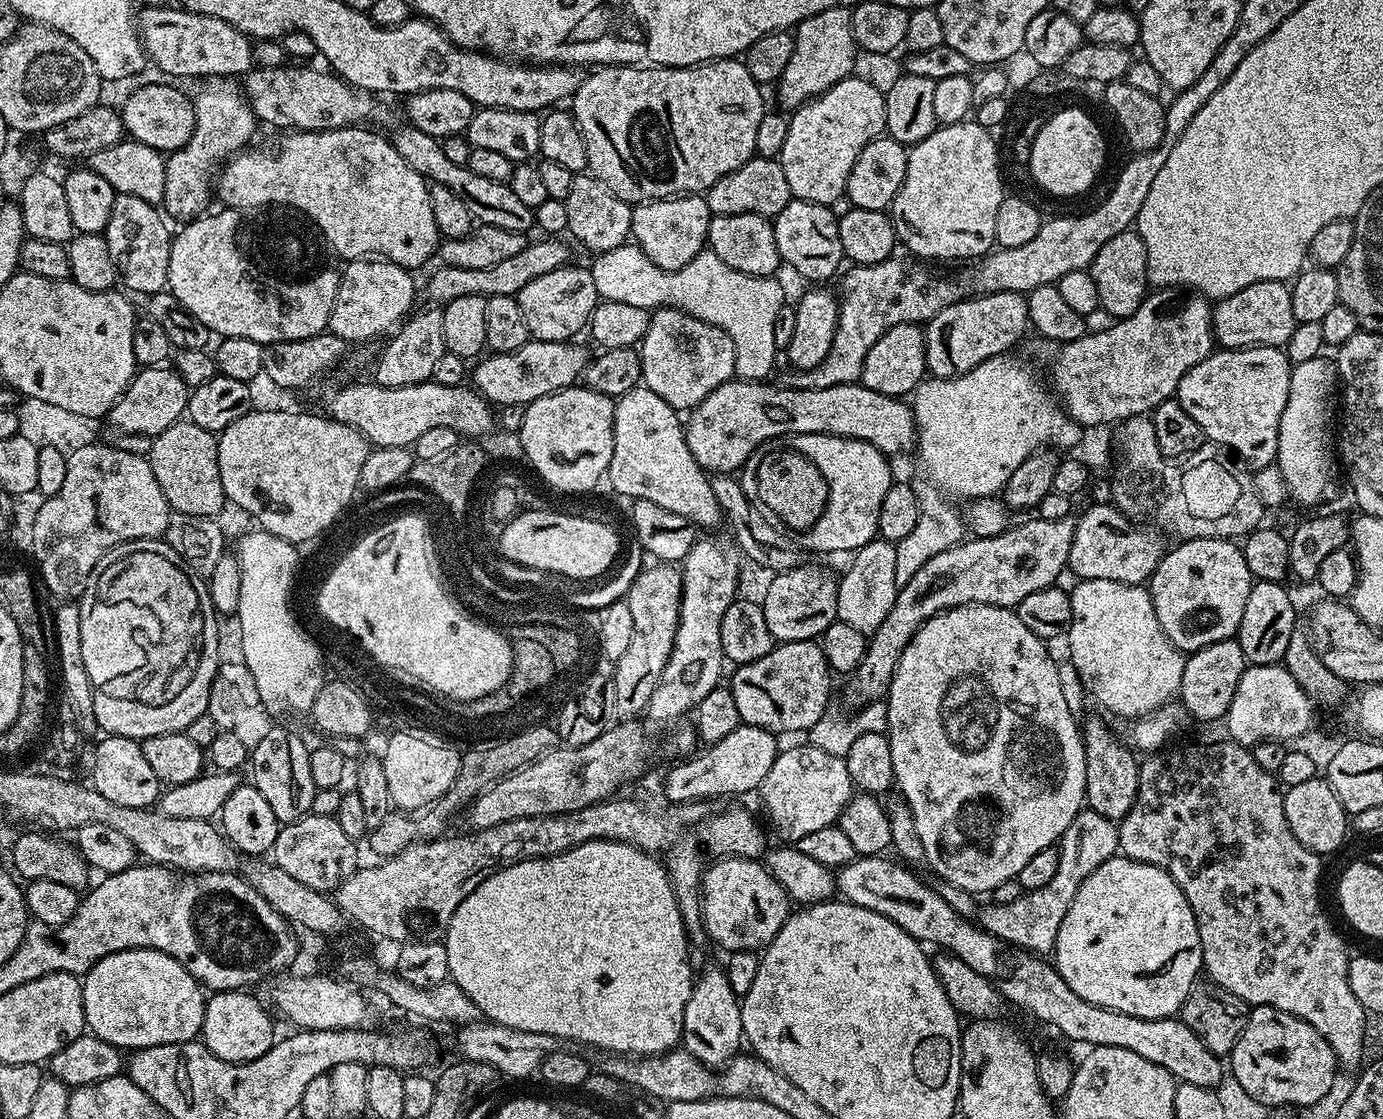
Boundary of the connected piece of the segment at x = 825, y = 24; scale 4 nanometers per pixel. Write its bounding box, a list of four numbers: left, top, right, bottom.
[774,8,858,110]

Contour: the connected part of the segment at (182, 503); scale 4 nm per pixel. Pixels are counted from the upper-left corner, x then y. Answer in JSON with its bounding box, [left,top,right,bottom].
[146,418,226,518]

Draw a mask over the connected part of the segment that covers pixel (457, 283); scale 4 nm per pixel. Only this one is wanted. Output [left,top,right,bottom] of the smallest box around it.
[426,238,569,305]

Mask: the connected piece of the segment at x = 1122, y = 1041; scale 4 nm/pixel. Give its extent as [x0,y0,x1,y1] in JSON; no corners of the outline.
[835,855,1226,1089]

